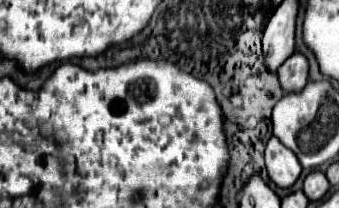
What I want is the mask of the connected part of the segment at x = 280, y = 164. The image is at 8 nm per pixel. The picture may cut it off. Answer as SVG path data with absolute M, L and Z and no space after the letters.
M270 137L264 157L266 157L268 175L278 187L290 187L296 183L302 165L298 163L298 157L288 147L284 147L278 137Z

